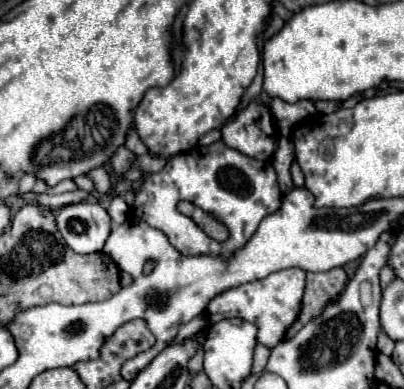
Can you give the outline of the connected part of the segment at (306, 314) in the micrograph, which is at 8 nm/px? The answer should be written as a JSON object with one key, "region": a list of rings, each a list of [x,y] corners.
{"region":[[[331,268],[329,272],[307,274],[307,288],[305,288],[305,296],[303,296],[301,314],[285,336],[287,338],[293,336],[303,324],[307,324],[313,316],[317,316],[323,310],[325,302],[335,298],[343,290],[345,282],[347,282],[347,274],[343,268]]]}

